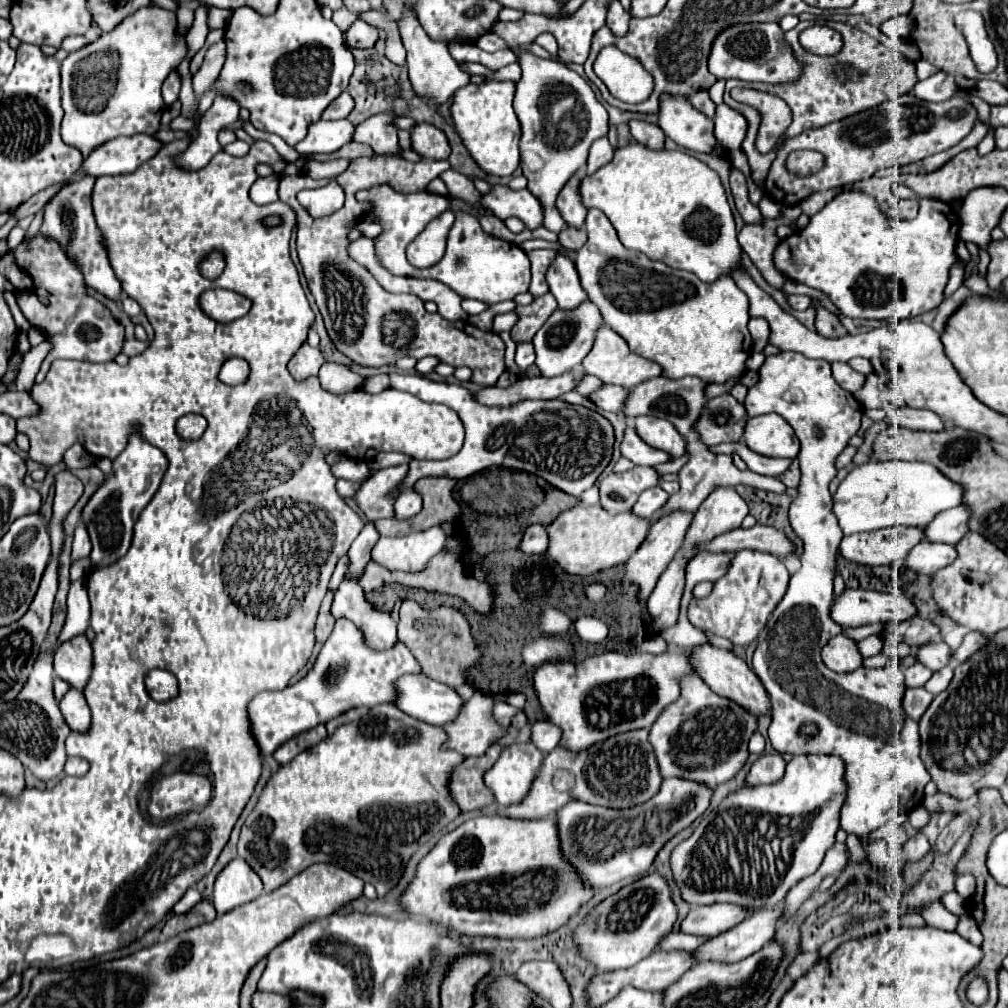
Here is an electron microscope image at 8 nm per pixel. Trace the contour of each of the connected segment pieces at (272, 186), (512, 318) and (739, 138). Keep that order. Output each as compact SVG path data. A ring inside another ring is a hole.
M269 175L265 179L257 179L251 187L251 199L257 205L269 205L275 203L277 197L277 187L279 187L279 177L277 175Z
M515 311L505 313L505 315L497 315L497 317L495 317L495 323L493 323L493 331L495 331L495 333L511 331L517 321L519 321L519 315L517 315Z
M717 105L715 111L715 137L729 149L739 149L747 133L747 119L729 105Z

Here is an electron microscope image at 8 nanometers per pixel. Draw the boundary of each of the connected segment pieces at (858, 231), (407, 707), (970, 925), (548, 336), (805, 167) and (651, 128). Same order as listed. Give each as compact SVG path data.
M841 191L821 211L811 217L811 223L787 237L775 249L775 265L793 281L805 283L827 293L833 305L853 319L911 319L935 309L943 301L943 291L949 281L949 269L957 261L955 243L959 239L957 211L937 199L921 199L919 215L913 221L893 221L875 207L875 199L861 191Z
M405 675L397 681L399 697L395 705L407 715L431 723L445 725L457 719L463 699L445 683L433 681L427 675Z
M961 915L959 919L961 919L961 921L959 921L959 927L957 927L957 933L959 933L961 937L965 937L969 943L981 947L983 935L981 935L977 923L973 921L973 917L971 917L971 915Z
M585 299L585 303L581 303L581 307L575 307L573 311L557 309L533 337L533 345L537 351L535 363L541 369L543 377L555 377L565 371L577 369L585 355L591 351L595 333L601 325L603 325L601 311L597 311L595 303L591 303L589 299Z
M793 151L787 157L786 166L795 175L811 175L823 167L823 155L815 151Z
M633 119L629 121L629 133L643 145L659 151L663 149L663 141L665 141L665 135L663 131L653 125L653 123L647 123L647 121L639 121L639 119Z

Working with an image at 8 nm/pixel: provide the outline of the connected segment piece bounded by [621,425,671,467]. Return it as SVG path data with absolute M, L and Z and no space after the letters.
M629 425L627 431L625 431L625 439L623 439L623 443L621 443L621 453L623 453L623 457L631 459L635 465L655 467L655 465L661 465L661 463L671 461L671 455L669 455L669 453L649 447L649 445L637 435L637 431L635 431L633 425Z

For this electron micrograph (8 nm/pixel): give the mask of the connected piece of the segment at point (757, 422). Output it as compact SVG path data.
M777 413L751 417L745 425L745 443L767 457L795 459L799 453L799 439L793 427Z

